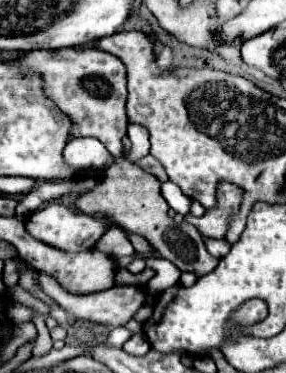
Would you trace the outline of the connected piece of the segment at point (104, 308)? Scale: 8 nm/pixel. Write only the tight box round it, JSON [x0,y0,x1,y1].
[33,269,145,327]

